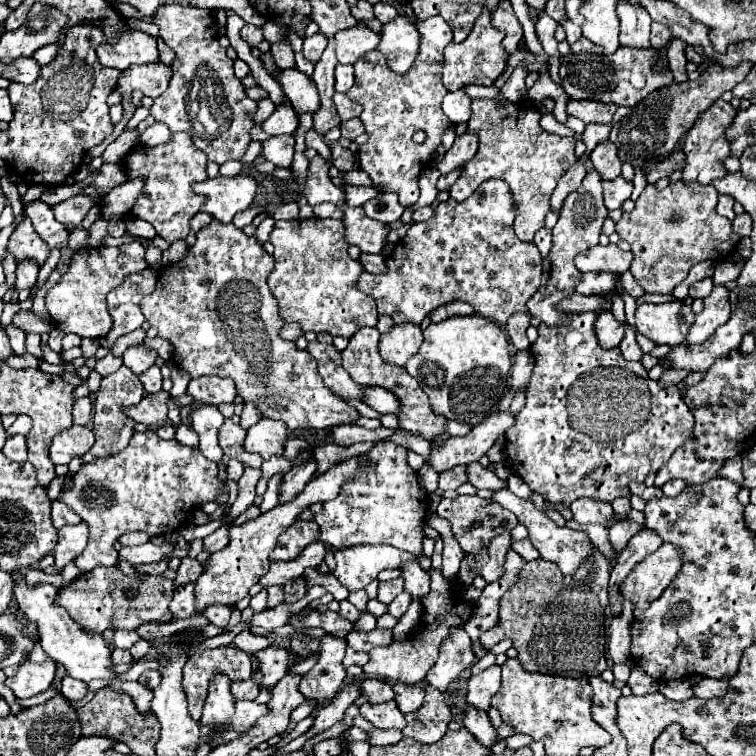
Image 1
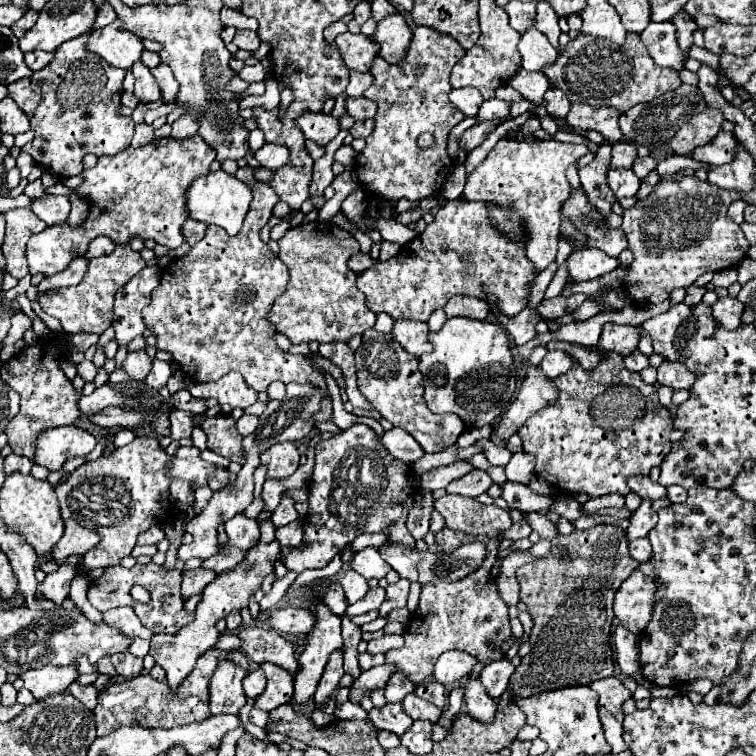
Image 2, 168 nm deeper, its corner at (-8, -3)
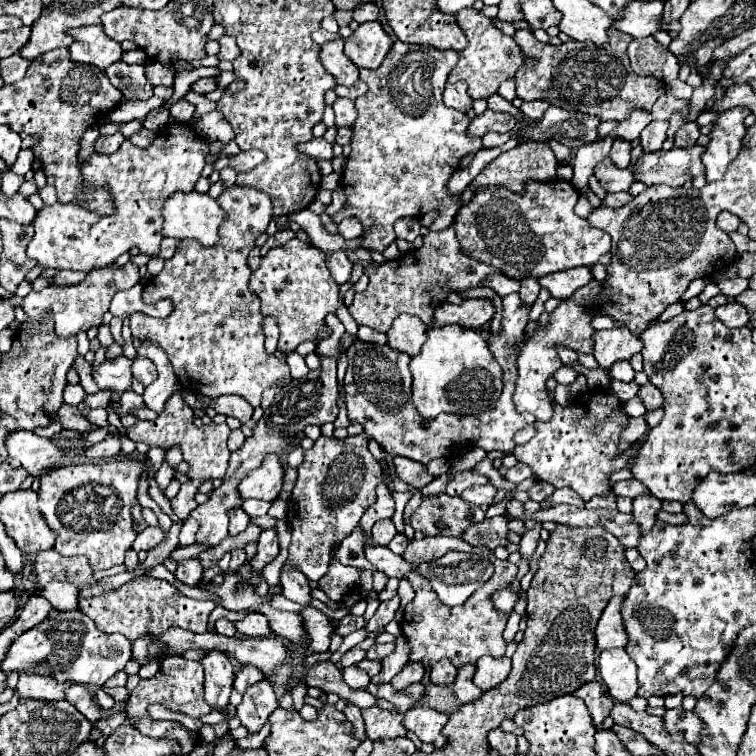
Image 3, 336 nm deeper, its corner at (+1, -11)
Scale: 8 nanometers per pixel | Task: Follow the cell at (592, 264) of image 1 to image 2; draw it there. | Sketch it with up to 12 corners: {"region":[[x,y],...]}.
{"region":[[582,249],[568,257],[570,279],[596,279],[618,267],[616,257]]}

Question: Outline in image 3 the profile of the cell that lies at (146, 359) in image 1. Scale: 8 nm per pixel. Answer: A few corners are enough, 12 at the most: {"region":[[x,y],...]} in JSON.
{"region":[[105,359],[91,371],[99,389],[123,393],[131,385],[131,359]]}

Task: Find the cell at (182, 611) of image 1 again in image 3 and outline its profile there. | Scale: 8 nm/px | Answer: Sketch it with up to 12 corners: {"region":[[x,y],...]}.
{"region":[[197,557],[177,563],[177,581],[195,585],[203,575]]}

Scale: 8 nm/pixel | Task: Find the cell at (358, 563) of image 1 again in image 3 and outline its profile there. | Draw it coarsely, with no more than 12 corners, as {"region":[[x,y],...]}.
{"region":[[339,561],[319,587],[331,601],[341,601],[359,581],[359,569]]}

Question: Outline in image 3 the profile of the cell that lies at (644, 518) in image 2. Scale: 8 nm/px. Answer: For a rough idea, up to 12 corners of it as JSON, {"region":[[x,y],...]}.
{"region":[[653,495],[633,499],[633,515],[645,535],[661,511]]}

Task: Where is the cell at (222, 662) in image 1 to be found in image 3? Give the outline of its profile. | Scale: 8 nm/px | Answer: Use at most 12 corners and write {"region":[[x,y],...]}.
{"region":[[169,657],[139,681],[123,711],[95,725],[109,735],[161,703],[198,719],[204,700],[199,661]]}

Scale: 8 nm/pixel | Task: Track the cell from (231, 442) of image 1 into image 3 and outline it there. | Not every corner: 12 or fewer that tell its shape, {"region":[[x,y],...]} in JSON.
{"region":[[183,391],[155,421],[127,429],[135,443],[181,447],[189,481],[171,501],[185,521],[195,491],[225,475],[227,423],[195,427]]}

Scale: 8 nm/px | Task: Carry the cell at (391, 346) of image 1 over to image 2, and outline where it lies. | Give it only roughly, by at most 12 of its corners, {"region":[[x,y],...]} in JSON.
{"region":[[398,319],[392,329],[410,355],[430,351],[428,325]]}

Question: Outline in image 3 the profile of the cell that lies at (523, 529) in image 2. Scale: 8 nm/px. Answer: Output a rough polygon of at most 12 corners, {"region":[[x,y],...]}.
{"region":[[503,515],[467,527],[461,535],[473,547],[507,545]]}

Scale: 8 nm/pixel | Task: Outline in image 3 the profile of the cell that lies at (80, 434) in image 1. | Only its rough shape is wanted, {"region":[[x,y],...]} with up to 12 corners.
{"region":[[13,431],[5,447],[39,477],[65,459],[51,439]]}

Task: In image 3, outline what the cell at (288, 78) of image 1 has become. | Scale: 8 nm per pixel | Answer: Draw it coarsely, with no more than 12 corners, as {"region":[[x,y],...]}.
{"region":[[311,139],[299,145],[313,159],[333,159],[333,145]]}

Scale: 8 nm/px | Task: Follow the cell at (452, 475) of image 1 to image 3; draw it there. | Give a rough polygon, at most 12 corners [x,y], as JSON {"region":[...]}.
{"region":[[491,483],[471,487],[461,497],[481,507],[491,505],[497,489]]}

